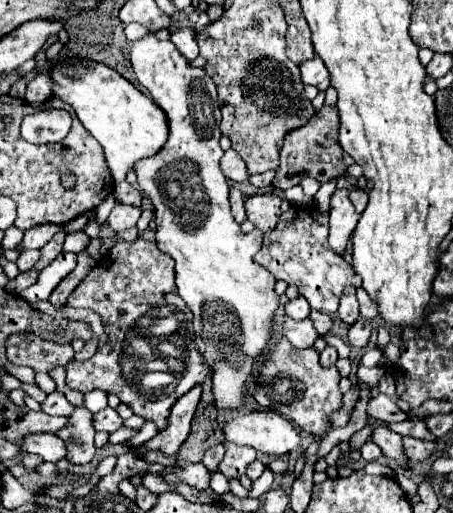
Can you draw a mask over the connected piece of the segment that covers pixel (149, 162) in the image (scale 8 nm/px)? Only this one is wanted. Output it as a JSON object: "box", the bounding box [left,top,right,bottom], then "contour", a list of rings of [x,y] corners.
{"box":[130,33,280,409],"contour":[[[154,33],[136,41],[130,51],[132,67],[136,79],[148,89],[152,101],[166,113],[168,119],[168,139],[154,157],[140,159],[134,165],[140,191],[152,201],[156,211],[156,245],[162,253],[176,261],[176,287],[178,295],[186,301],[194,313],[194,337],[206,365],[214,371],[214,397],[218,409],[238,409],[244,405],[244,389],[252,383],[252,371],[256,365],[256,355],[270,343],[272,317],[280,305],[280,297],[274,293],[276,279],[254,263],[252,257],[260,251],[262,231],[242,233],[240,225],[234,221],[228,203],[228,183],[220,171],[220,159],[224,151],[220,149],[220,107],[216,85],[206,77],[204,69],[188,67],[188,61],[178,53],[172,41],[160,41]]]}

